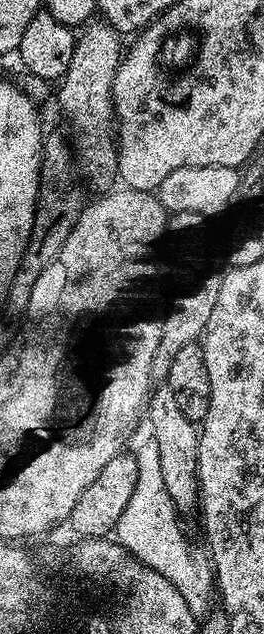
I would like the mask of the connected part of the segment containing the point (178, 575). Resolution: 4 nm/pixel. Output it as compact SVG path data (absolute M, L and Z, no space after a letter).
M147 442L142 449L137 449L138 473L136 474L136 488L132 490L132 498L128 498L128 506L124 506L124 514L120 514L120 522L116 529L117 543L121 544L133 559L147 568L156 570L164 578L168 578L168 582L172 582L172 586L176 586L176 590L180 590L184 602L188 604L188 610L196 618L202 618L210 612L212 603L216 596L216 581L209 563L200 561L194 557L194 552L190 549L190 544L186 541L186 536L182 533L182 524L178 521L180 516L179 509L174 507L172 498L168 498L168 490L164 486L164 474L160 474L160 450L157 444Z

